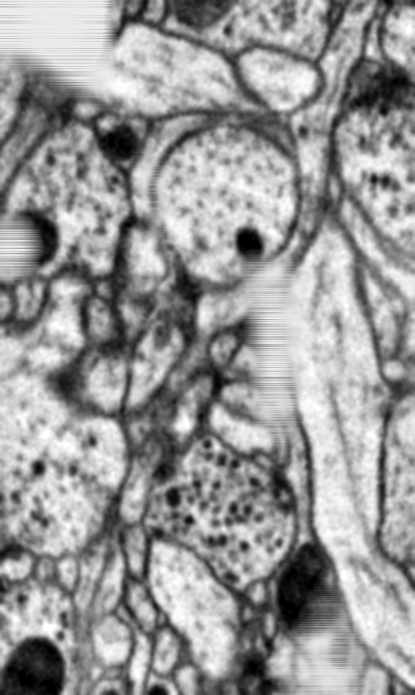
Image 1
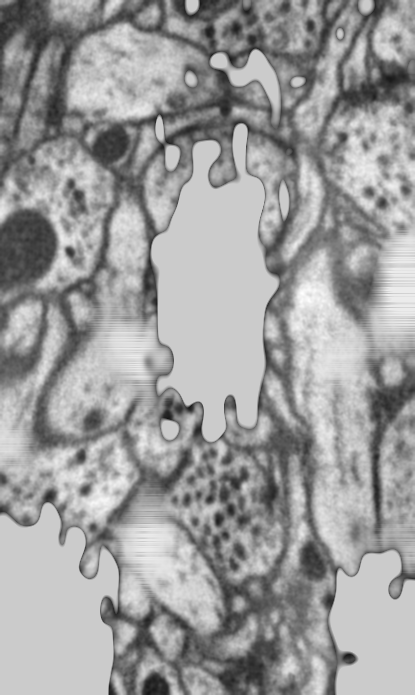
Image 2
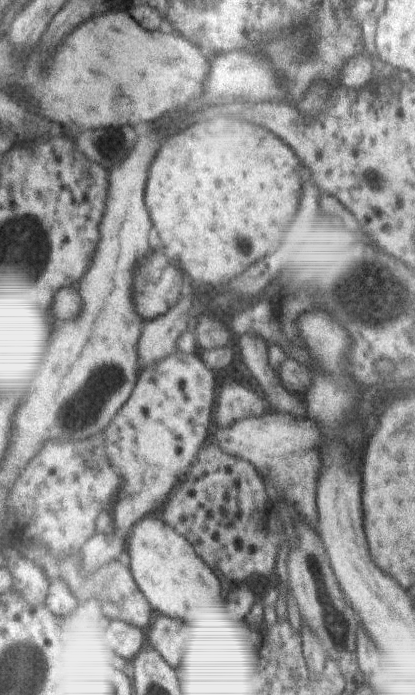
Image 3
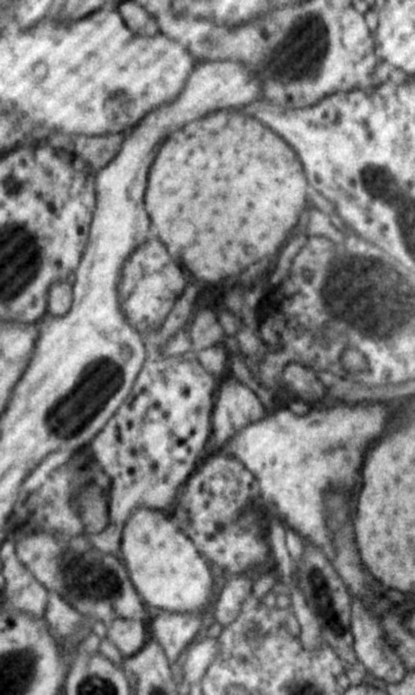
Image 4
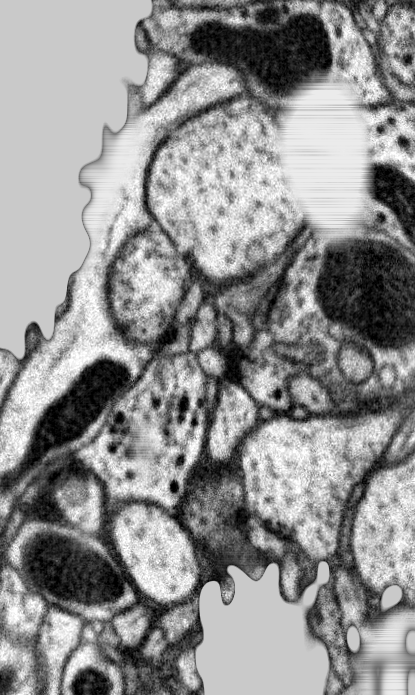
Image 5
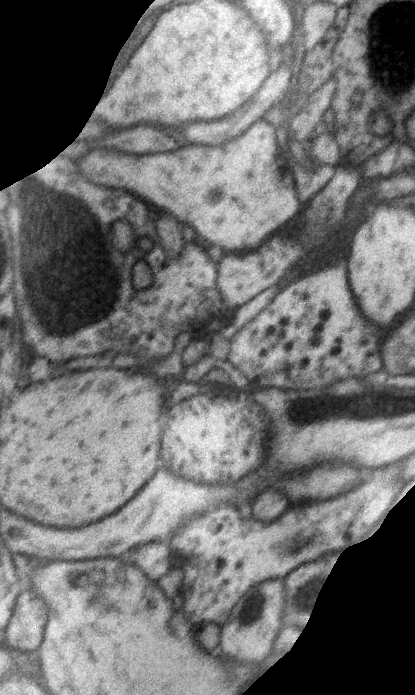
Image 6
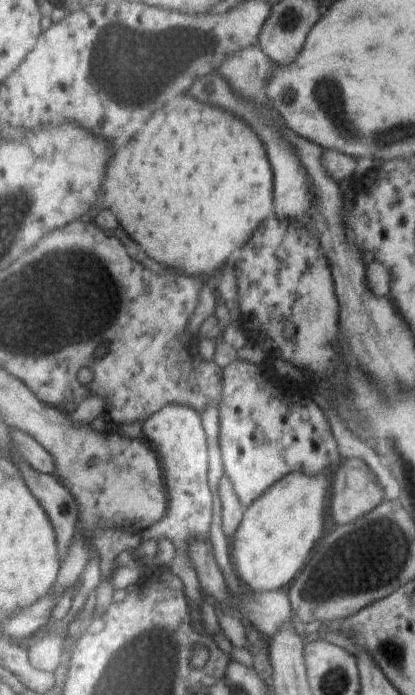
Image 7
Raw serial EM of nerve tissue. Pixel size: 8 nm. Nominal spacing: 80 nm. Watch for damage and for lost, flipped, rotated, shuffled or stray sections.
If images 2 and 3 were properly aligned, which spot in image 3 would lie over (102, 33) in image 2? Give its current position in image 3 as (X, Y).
(106, 27)

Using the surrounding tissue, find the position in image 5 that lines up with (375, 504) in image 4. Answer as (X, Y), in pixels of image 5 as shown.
(370, 514)

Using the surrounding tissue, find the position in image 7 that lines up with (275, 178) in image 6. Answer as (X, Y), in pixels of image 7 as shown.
(128, 517)

